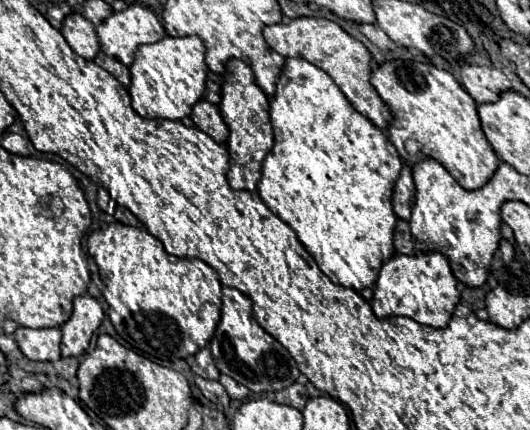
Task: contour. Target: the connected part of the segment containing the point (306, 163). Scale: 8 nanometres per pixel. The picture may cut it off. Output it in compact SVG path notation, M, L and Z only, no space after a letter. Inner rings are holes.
M286 59L284 63L284 69L276 81L276 93L274 97L270 99L270 119L272 119L272 127L274 127L274 147L272 151L266 155L264 163L262 163L262 177L258 181L258 193L262 197L262 201L266 203L266 207L276 213L284 223L288 223L300 243L306 247L306 251L316 259L318 267L334 281L334 283L340 283L344 287L352 287L356 291L364 289L364 287L370 287L376 283L376 277L380 273L380 267L392 259L394 255L394 245L392 245L392 235L394 235L394 227L396 227L396 215L392 211L392 189L394 189L394 183L402 171L402 159L396 151L396 147L388 141L386 133L382 129L378 129L368 117L360 115L352 105L350 101L344 97L344 93L336 87L336 83L322 71L318 69L316 65L308 63L306 59Z

